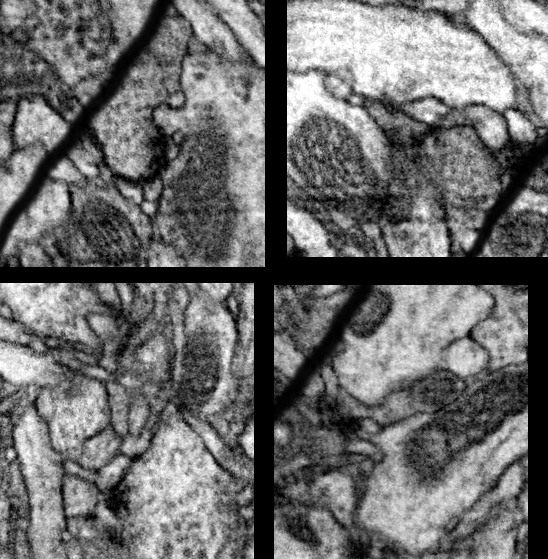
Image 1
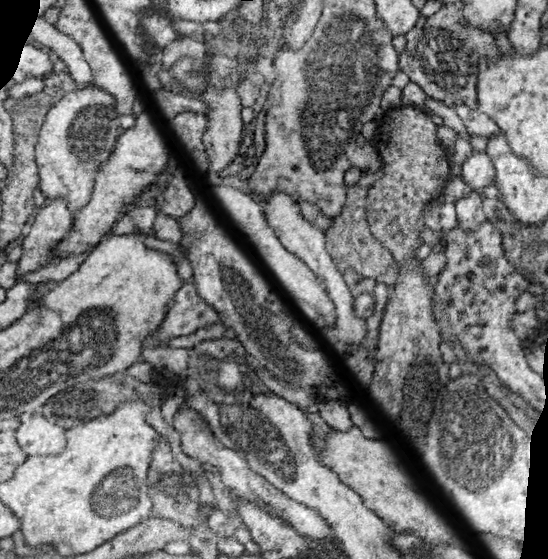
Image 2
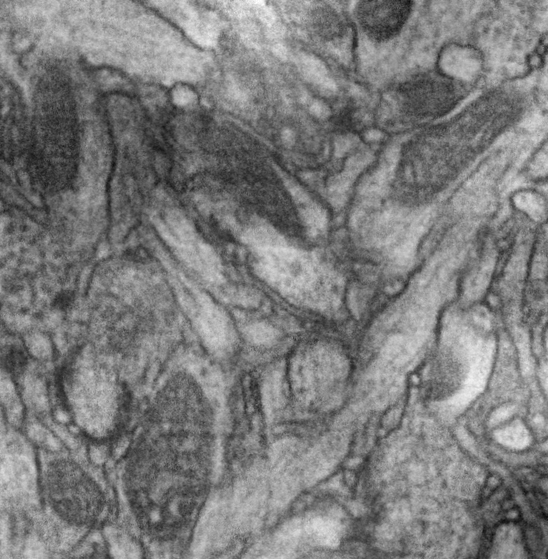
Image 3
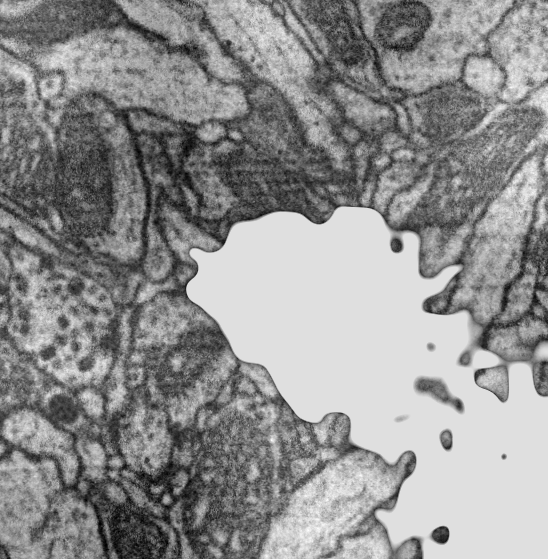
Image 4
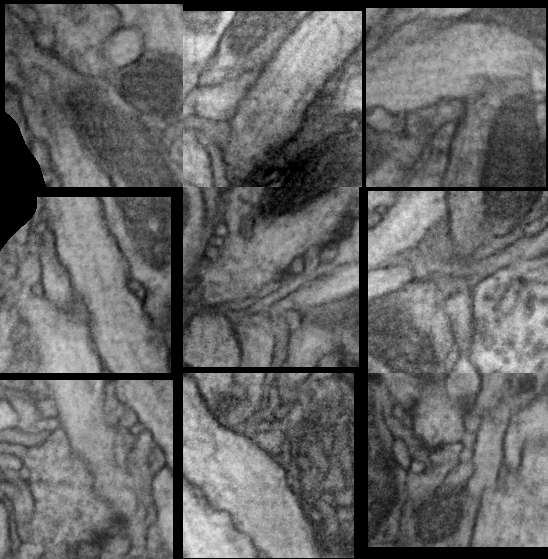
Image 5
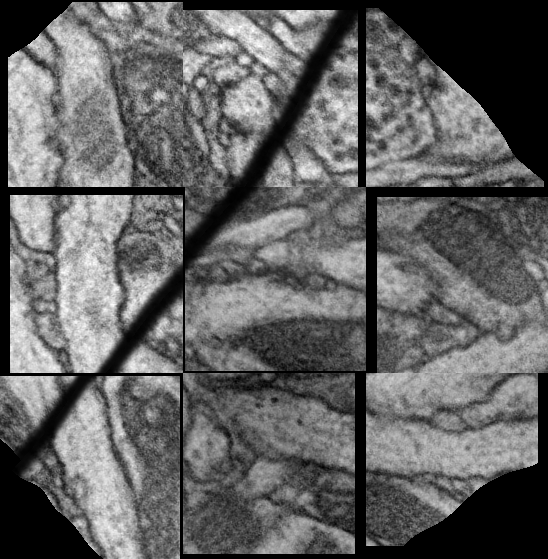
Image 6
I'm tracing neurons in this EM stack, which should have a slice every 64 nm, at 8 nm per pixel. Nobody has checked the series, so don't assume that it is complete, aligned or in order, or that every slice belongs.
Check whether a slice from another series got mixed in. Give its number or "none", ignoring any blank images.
none

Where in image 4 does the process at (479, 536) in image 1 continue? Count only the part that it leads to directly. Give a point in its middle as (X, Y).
(520, 299)

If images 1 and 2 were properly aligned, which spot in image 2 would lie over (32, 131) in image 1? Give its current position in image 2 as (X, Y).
(536, 194)

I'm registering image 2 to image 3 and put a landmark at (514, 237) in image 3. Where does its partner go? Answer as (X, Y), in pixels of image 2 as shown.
(7, 258)

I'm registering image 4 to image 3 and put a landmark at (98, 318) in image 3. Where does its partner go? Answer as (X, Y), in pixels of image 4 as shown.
(145, 360)

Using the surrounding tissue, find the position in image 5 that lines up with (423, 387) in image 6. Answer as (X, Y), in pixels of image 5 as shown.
(383, 63)

